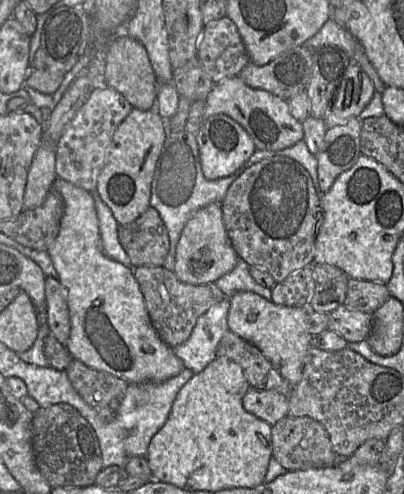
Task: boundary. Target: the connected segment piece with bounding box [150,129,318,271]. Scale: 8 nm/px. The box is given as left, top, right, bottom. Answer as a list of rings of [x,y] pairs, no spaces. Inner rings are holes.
[[[185,129],[178,132],[168,132],[156,163],[150,196],[150,206],[159,212],[169,235],[169,250],[162,266],[170,271],[174,271],[176,246],[186,222],[192,215],[211,203],[221,204],[231,183],[245,169],[272,156],[286,156],[299,162],[308,171],[315,188],[318,187],[316,156],[309,151],[303,139],[291,147],[278,151],[256,149],[250,158],[232,175],[215,180],[208,180],[205,178],[201,169],[199,147],[195,133]]]

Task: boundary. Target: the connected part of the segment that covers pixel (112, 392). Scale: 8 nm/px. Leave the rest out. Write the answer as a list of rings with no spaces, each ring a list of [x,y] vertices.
[[[72,359],[65,370],[69,381],[81,398],[106,422],[112,421],[125,397],[128,383],[107,372],[95,370],[77,359]]]

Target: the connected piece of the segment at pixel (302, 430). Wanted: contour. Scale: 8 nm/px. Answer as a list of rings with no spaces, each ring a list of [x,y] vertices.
[[[285,416],[271,426],[272,457],[287,471],[332,466],[336,453],[324,426],[307,416]]]

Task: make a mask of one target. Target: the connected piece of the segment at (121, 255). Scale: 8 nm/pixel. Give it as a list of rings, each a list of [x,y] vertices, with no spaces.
[[[92,192],[95,200],[95,208],[98,217],[98,227],[102,247],[105,254],[111,259],[118,261],[125,266],[132,267],[129,256],[122,247],[118,237],[118,222],[111,209],[101,199],[97,192]]]

